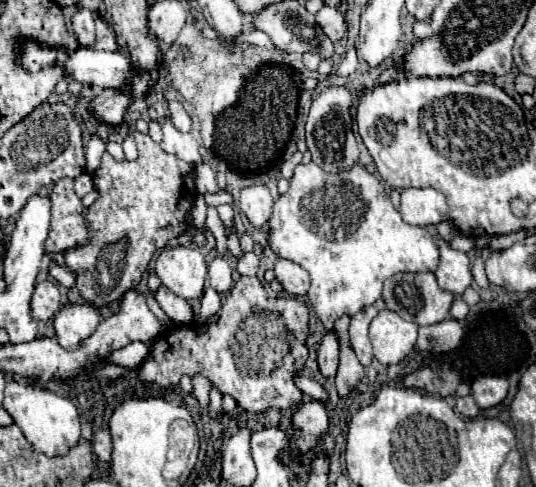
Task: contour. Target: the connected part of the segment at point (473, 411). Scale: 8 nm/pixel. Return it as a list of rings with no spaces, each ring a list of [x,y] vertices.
[[[463,396],[463,398],[457,398],[457,412],[467,416],[467,418],[475,418],[479,416],[479,408],[473,400],[473,396]]]

